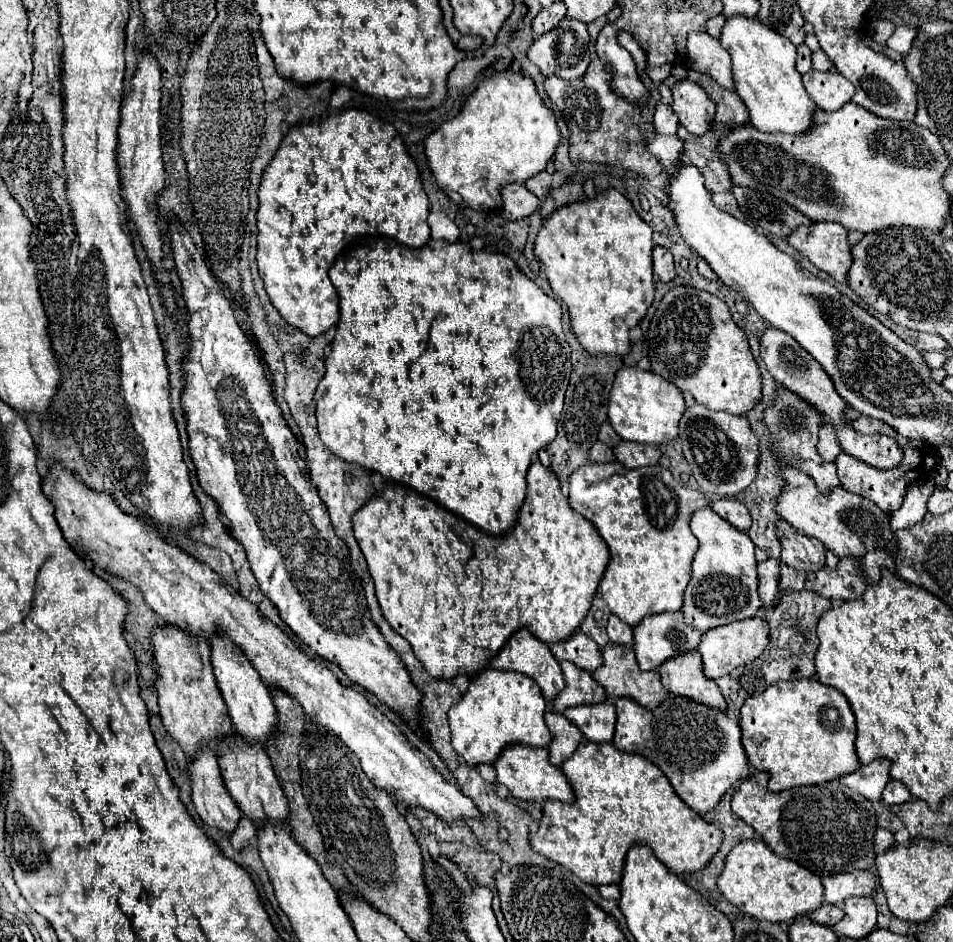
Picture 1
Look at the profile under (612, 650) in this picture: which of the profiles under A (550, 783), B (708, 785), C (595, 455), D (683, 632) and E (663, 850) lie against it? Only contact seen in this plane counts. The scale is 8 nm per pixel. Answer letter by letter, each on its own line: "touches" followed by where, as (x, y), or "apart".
A: apart
B: touches (640, 703)
C: apart
D: touches (637, 662)
E: apart

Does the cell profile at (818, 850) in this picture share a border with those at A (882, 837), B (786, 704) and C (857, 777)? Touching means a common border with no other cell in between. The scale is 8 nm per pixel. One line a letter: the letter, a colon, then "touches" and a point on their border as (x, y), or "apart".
A: touches (873, 840)
B: touches (791, 787)
C: touches (856, 791)

